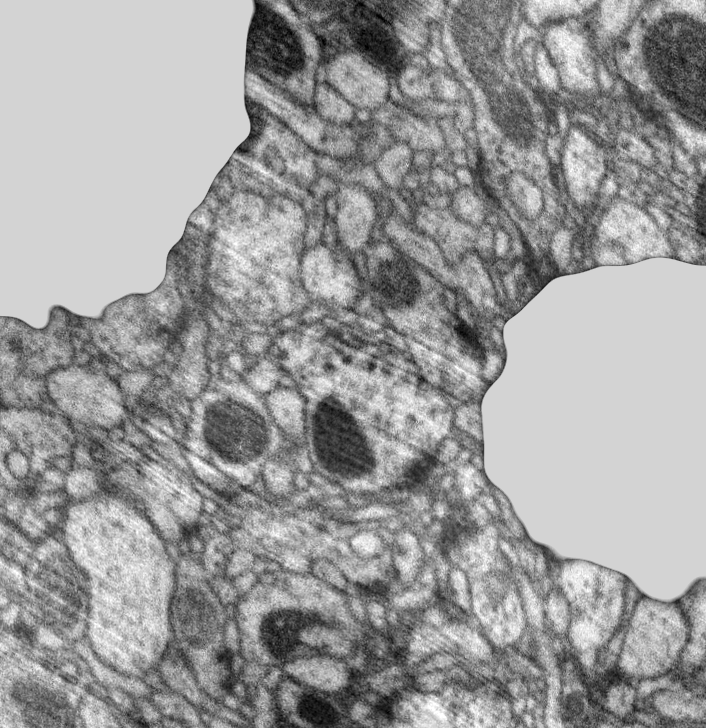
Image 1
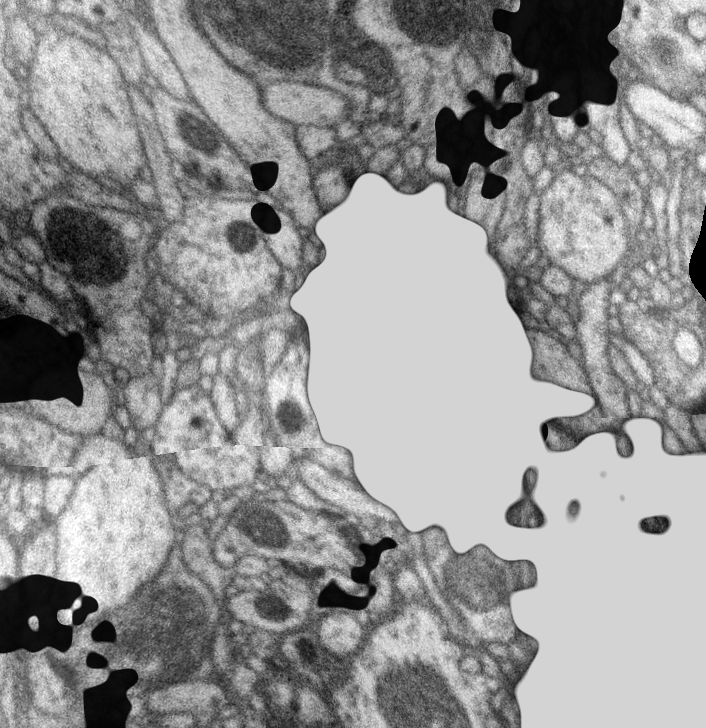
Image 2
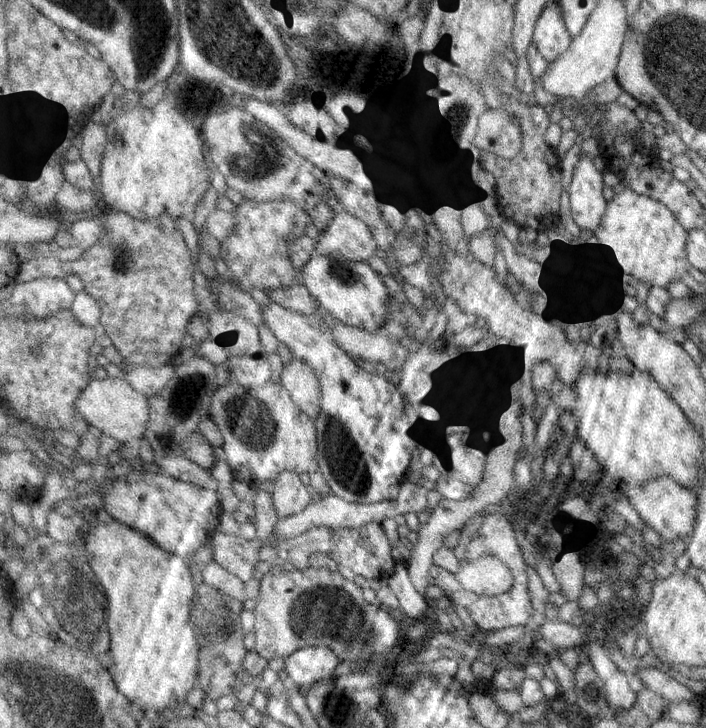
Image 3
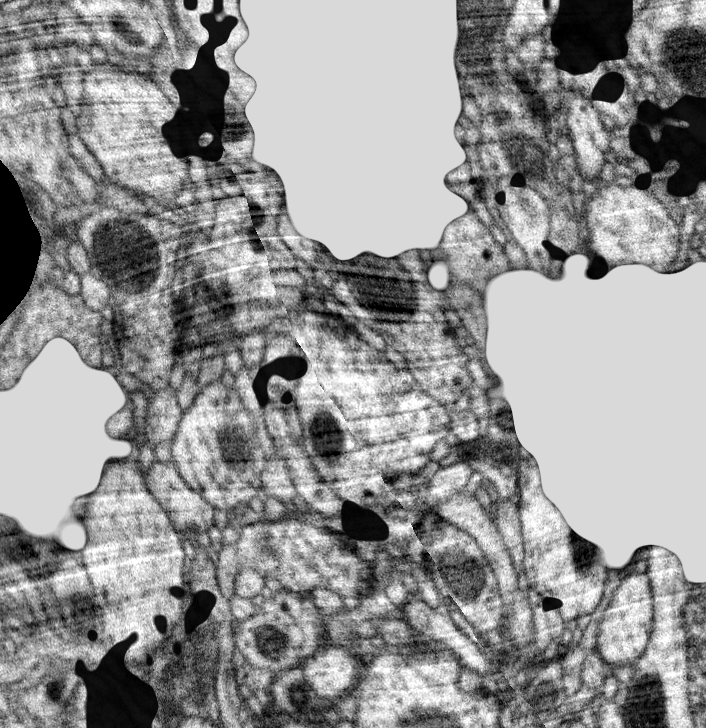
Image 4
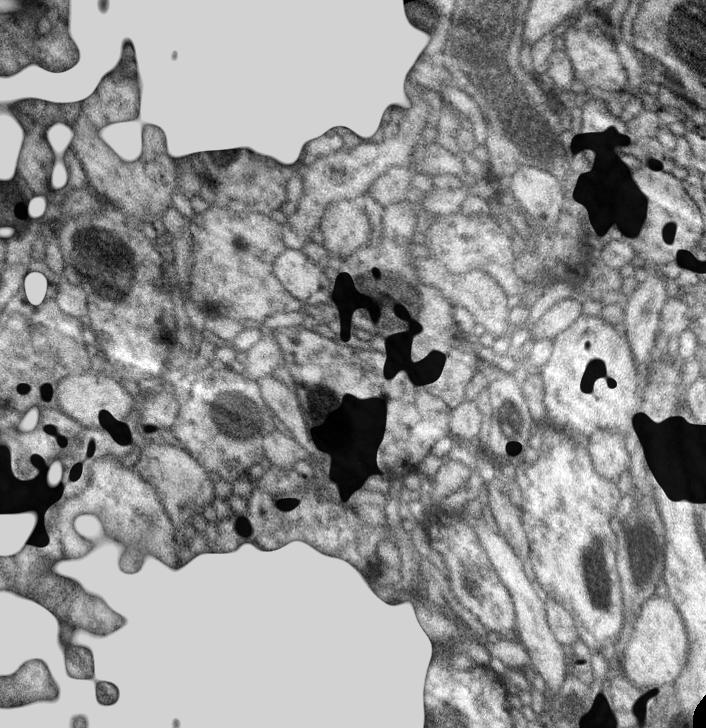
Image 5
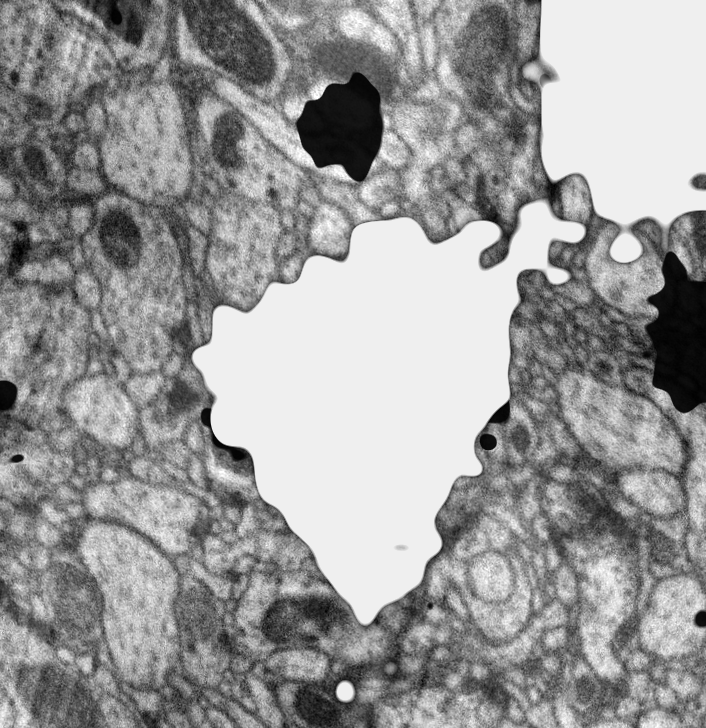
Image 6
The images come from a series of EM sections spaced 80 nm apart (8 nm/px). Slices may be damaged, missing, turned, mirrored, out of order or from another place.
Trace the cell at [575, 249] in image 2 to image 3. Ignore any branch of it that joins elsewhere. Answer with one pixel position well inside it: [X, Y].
[637, 233]

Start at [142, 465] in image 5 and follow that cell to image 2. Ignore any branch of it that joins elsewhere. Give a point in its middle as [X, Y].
[180, 489]

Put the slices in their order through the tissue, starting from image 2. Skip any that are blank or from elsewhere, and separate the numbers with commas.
2, 4, 5, 1, 6, 3

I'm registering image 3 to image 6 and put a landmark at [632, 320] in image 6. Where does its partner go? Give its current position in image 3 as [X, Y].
[635, 277]

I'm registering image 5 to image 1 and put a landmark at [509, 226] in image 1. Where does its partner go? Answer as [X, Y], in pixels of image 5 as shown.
[527, 224]

